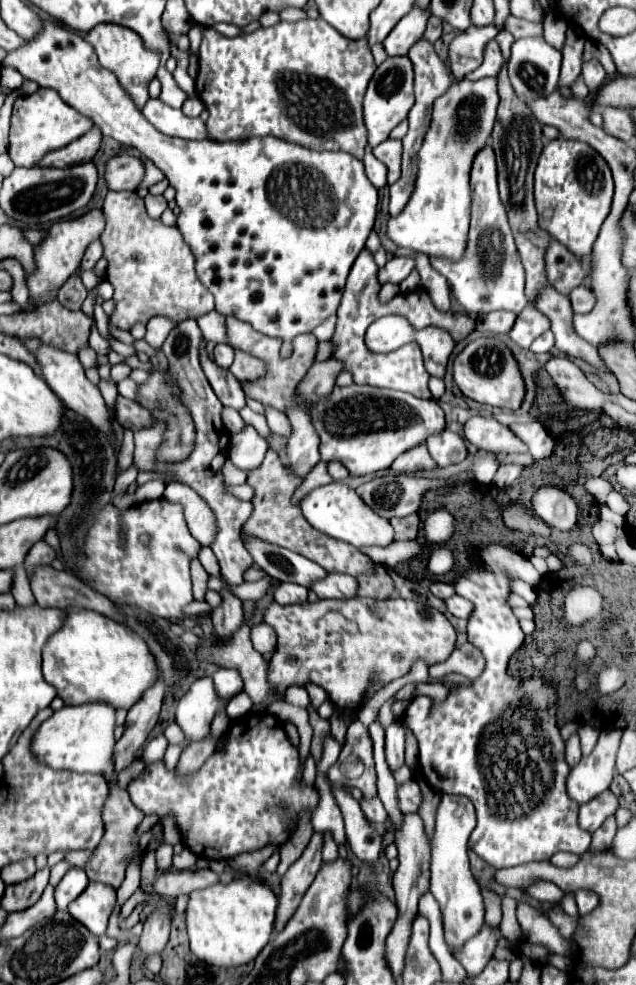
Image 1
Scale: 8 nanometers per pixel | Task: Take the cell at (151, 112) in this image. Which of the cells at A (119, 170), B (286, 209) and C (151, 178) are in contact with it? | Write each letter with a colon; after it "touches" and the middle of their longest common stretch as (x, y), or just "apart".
A: apart
B: touches (167, 134)
C: apart

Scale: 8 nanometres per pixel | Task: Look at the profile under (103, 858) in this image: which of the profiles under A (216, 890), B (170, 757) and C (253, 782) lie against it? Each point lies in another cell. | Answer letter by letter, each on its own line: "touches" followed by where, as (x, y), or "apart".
A: apart
B: apart
C: touches (134, 803)

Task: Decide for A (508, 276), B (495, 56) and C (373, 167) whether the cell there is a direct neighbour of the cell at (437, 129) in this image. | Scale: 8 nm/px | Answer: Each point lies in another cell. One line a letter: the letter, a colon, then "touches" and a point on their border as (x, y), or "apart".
A: touches (470, 211)
B: touches (480, 78)
C: apart

